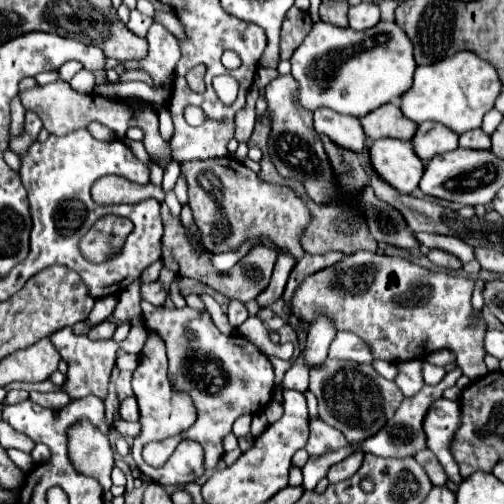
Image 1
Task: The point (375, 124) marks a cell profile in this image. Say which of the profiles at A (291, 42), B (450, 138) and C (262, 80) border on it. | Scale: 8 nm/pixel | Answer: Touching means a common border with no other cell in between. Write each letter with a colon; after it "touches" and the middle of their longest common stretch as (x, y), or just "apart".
A: apart
B: touches (415, 132)
C: apart

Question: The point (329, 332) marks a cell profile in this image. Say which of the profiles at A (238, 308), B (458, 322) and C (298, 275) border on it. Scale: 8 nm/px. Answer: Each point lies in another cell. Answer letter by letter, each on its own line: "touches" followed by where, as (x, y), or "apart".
A: apart
B: touches (328, 318)
C: apart

